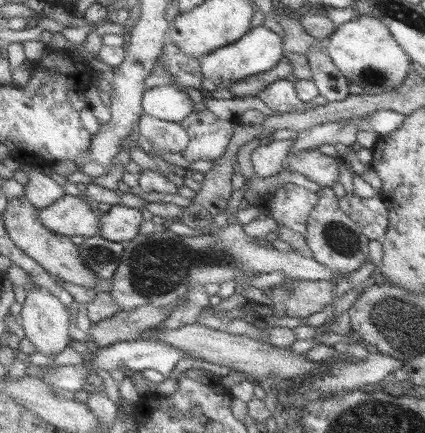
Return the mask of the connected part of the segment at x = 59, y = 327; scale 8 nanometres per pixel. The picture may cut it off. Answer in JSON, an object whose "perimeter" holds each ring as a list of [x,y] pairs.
{"perimeter":[[[39,286],[24,292],[21,298],[24,306],[16,320],[24,329],[26,338],[34,342],[34,346],[38,348],[38,353],[58,356],[70,347],[70,341],[73,339],[70,336],[70,330],[73,329],[70,323],[70,312],[68,312],[68,306],[58,296],[52,294],[50,289]]]}

